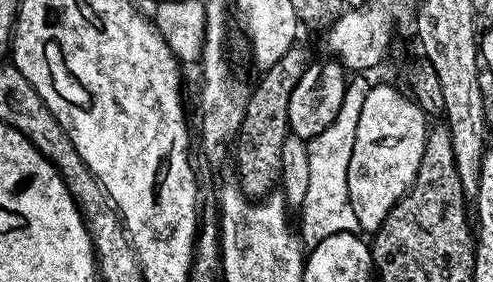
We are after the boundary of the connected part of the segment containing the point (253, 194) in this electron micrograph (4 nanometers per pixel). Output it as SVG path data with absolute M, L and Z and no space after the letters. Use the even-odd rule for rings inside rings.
M293 45L278 63L266 69L257 87L252 87L248 101L244 103L246 115L243 116L239 137L235 142L235 182L241 193L250 200L260 200L274 193L281 180L283 142L291 134L288 101L311 62L308 52L301 46Z

